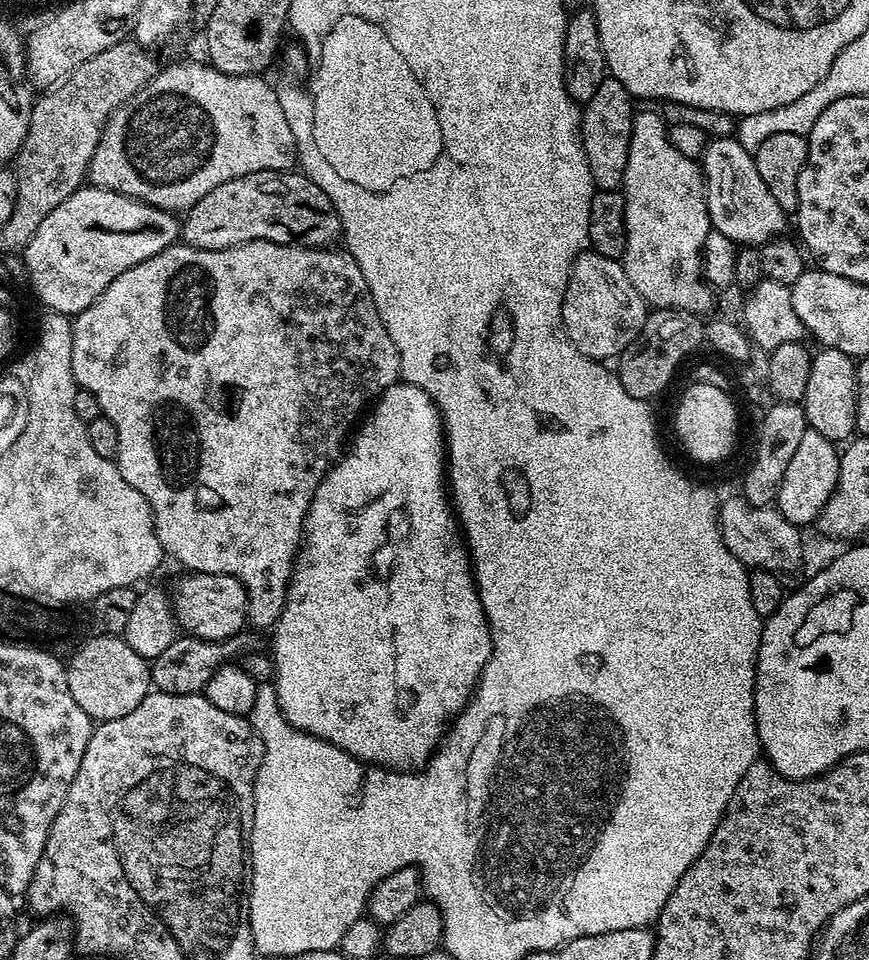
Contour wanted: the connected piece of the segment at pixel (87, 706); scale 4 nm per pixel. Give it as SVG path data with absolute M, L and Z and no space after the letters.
M89 635L84 643L71 653L66 671L68 689L74 702L78 702L82 710L86 710L93 722L113 720L122 718L122 714L130 714L130 710L134 710L134 706L138 706L138 702L142 702L142 698L146 698L153 687L149 661L144 660L142 654L130 650L123 635Z

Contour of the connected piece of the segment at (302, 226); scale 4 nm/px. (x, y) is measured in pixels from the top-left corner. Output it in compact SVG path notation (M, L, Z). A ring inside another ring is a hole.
M262 170L222 182L222 186L214 186L206 198L198 198L198 202L183 213L180 236L189 248L230 250L255 240L327 248L335 245L342 233L334 202L330 202L326 193L303 171Z

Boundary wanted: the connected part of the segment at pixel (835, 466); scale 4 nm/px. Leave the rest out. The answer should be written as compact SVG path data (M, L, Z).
M809 430L802 434L800 445L794 450L790 463L786 466L786 474L782 474L782 486L776 495L775 507L791 524L805 526L819 521L820 511L830 502L834 490L838 486L838 470L840 469L840 452L831 440L822 438L822 434Z

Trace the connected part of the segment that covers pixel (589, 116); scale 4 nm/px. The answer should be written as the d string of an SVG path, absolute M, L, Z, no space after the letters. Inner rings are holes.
M605 75L602 86L589 100L583 101L582 115L580 118L580 144L586 154L586 162L590 166L593 185L600 190L616 190L623 185L624 171L626 170L626 158L628 157L628 147L632 137L632 118L634 115L634 97L628 93L626 86L618 82L610 75Z

